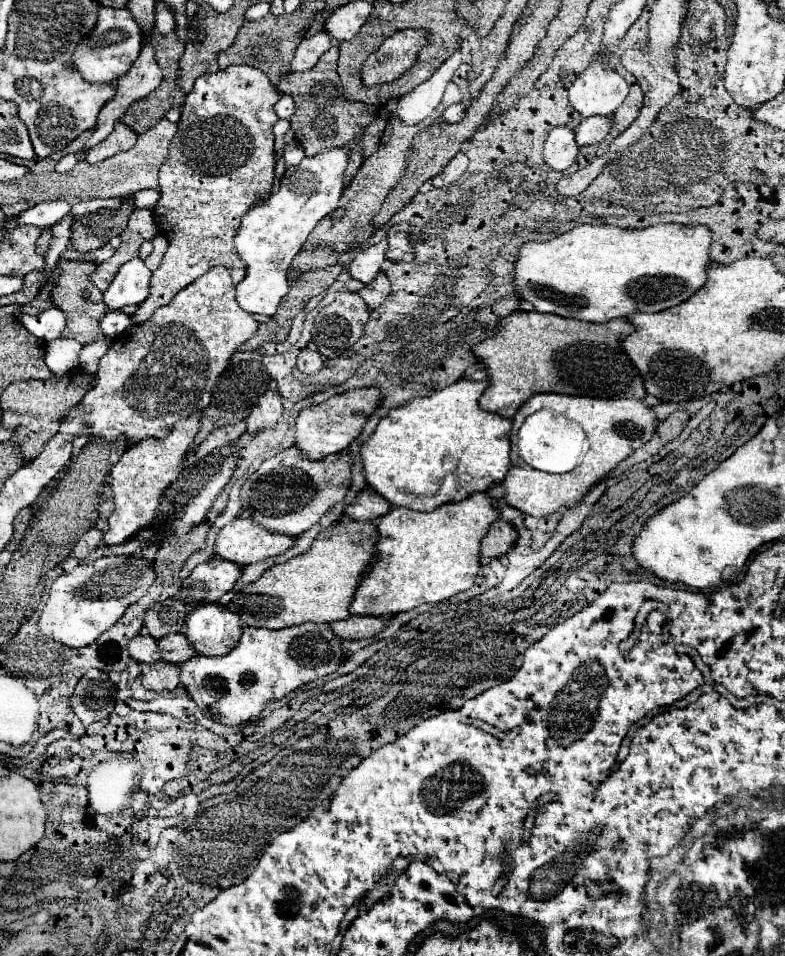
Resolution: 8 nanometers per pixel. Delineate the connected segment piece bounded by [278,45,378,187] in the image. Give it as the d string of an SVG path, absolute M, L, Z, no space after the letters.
M334 45L320 57L314 69L304 73L296 71L290 73L288 77L282 77L278 89L282 93L290 93L296 97L296 111L290 117L290 123L292 131L296 133L296 141L304 147L306 155L316 155L326 149L342 149L348 145L350 159L348 159L348 169L344 173L344 187L350 187L350 183L354 181L354 177L358 175L364 163L364 151L358 139L364 133L364 127L378 119L378 109L374 105L360 101L352 103L344 97L344 89L336 73L336 61L338 61L338 47Z

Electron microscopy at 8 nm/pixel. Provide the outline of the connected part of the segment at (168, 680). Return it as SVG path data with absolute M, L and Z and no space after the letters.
M156 661L146 667L142 675L142 685L152 691L172 691L180 683L180 669L174 663Z

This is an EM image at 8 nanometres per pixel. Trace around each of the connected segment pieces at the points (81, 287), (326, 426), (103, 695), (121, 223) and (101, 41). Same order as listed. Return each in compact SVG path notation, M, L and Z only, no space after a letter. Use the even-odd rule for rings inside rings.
M60 259L60 277L56 281L54 287L54 307L62 309L67 315L66 329L62 333L62 337L72 337L78 339L82 345L94 341L94 339L102 339L106 337L104 333L100 333L100 317L106 311L106 305L102 303L102 291L96 289L96 285L90 281L90 275L96 271L98 263L96 261L64 261Z
M354 389L354 391L346 391L342 395L334 395L320 405L302 409L298 413L296 425L294 425L296 447L302 451L302 455L308 461L320 461L326 455L346 449L350 445L350 441L360 435L366 417L372 415L372 411L376 409L378 403L380 403L378 389L358 389L358 391Z
M88 669L76 683L70 703L84 725L106 719L116 703L116 685L108 679L108 673Z
M126 199L118 209L100 209L88 217L74 219L70 245L80 253L104 247L112 237L118 237L126 229L132 211L134 205Z
M98 7L98 19L92 31L82 37L72 53L72 67L84 77L84 81L92 85L114 83L118 77L128 73L142 51L142 33L128 9L112 9L112 7Z

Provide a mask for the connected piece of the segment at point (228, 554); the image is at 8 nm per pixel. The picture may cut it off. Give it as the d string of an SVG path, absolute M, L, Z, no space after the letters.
M236 517L218 533L214 553L220 559L234 561L244 567L248 563L280 555L292 543L294 539L288 535L268 533L248 517Z

